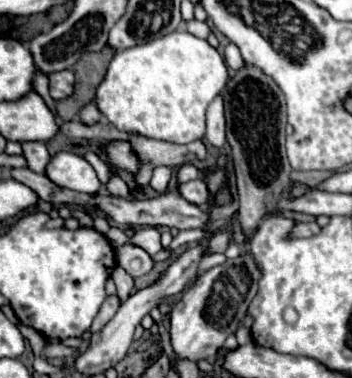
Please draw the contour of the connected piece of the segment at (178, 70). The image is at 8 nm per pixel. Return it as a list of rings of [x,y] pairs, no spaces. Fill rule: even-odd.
[[[178,29],[154,43],[118,51],[96,91],[96,105],[108,121],[124,133],[170,143],[192,143],[204,137],[206,107],[228,81],[222,55],[186,29]]]

